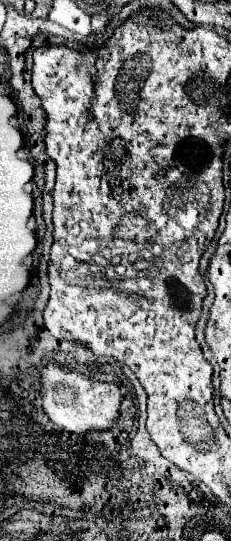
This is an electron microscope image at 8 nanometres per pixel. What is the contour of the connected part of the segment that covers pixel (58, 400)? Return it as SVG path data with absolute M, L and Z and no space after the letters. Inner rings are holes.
M48 362L40 370L40 394L42 394L42 408L48 418L62 430L74 434L86 434L88 430L104 430L112 428L118 410L120 410L120 388L116 384L98 382L88 378L78 370L70 370L60 366L58 362Z

